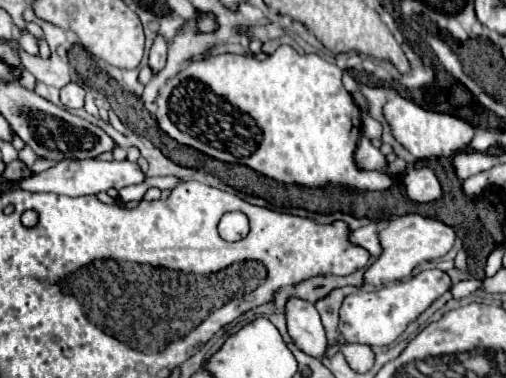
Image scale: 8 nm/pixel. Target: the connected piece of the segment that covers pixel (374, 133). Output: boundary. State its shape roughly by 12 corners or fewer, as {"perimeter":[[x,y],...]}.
{"perimeter":[[370,115],[364,117],[366,139],[380,139],[382,125]]}

